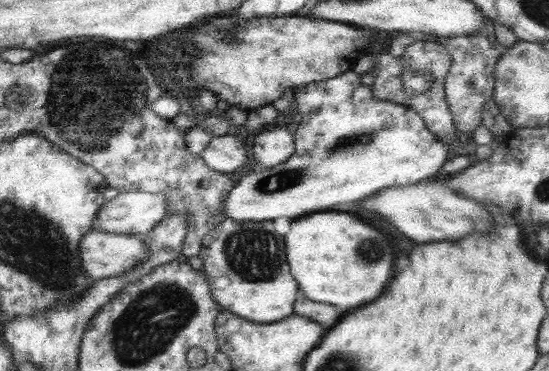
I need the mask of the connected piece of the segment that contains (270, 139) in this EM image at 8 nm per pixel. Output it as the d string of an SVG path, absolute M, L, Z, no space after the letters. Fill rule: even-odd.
M273 123L250 141L250 167L259 171L278 166L294 154L294 145L294 135L287 126Z

